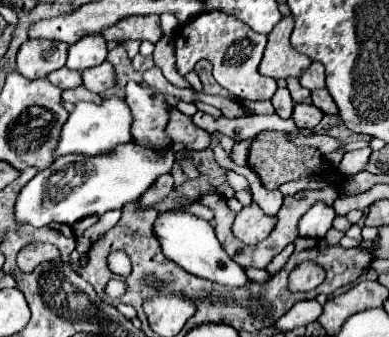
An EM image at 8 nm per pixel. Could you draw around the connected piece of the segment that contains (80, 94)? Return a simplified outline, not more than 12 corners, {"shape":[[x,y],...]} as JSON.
{"shape":[[85,87],[63,91],[63,101],[91,101],[101,105],[103,97]]}

